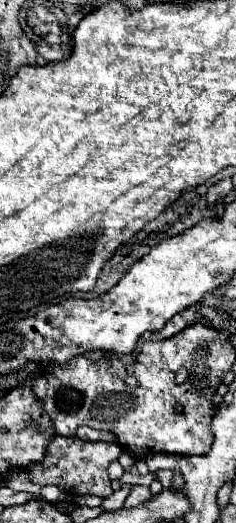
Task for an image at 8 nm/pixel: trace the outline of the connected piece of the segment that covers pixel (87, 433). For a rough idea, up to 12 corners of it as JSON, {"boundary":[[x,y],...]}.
{"boundary":[[82,425],[76,435],[82,441],[116,441],[108,431]]}

